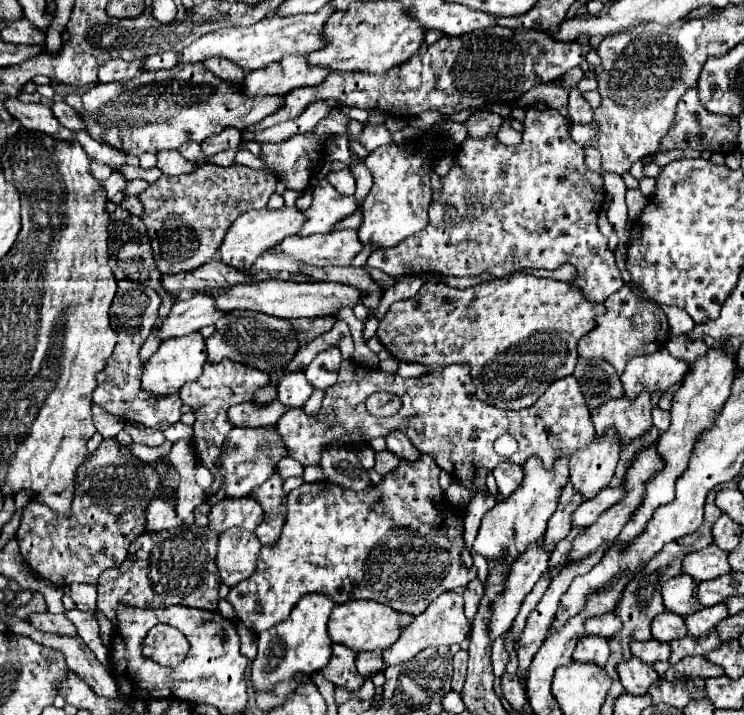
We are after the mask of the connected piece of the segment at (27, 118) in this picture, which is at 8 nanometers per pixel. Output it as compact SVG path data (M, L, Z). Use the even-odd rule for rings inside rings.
M7 98L5 108L27 130L41 130L41 132L45 132L57 140L67 140L67 142L77 140L77 132L65 130L65 126L61 126L57 122L57 118L53 118L51 108L41 104L41 102L39 104L23 104L19 98Z

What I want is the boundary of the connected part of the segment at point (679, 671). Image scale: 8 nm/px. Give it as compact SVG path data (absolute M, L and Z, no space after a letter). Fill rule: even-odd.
M689 656L683 658L679 664L669 664L669 662L657 662L653 664L655 672L669 680L669 682L677 682L677 680L687 680L687 678L713 678L713 676L721 676L723 670L717 664L707 662L703 656Z

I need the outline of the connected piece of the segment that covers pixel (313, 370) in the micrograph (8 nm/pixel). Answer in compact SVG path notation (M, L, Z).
M329 346L327 350L319 352L315 360L307 366L305 376L317 390L327 390L337 382L337 372L341 364L341 352L337 346Z

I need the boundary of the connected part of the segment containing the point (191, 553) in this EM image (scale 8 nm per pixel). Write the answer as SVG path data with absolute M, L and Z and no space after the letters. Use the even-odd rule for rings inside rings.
M197 524L161 532L143 532L131 542L127 560L113 570L105 570L105 574L101 574L101 578L97 580L97 610L103 612L113 626L117 626L117 604L121 602L125 602L127 606L151 608L151 610L155 610L157 606L177 606L177 604L203 610L217 610L219 584L221 584L215 566L217 538L219 536L213 530L201 528Z

